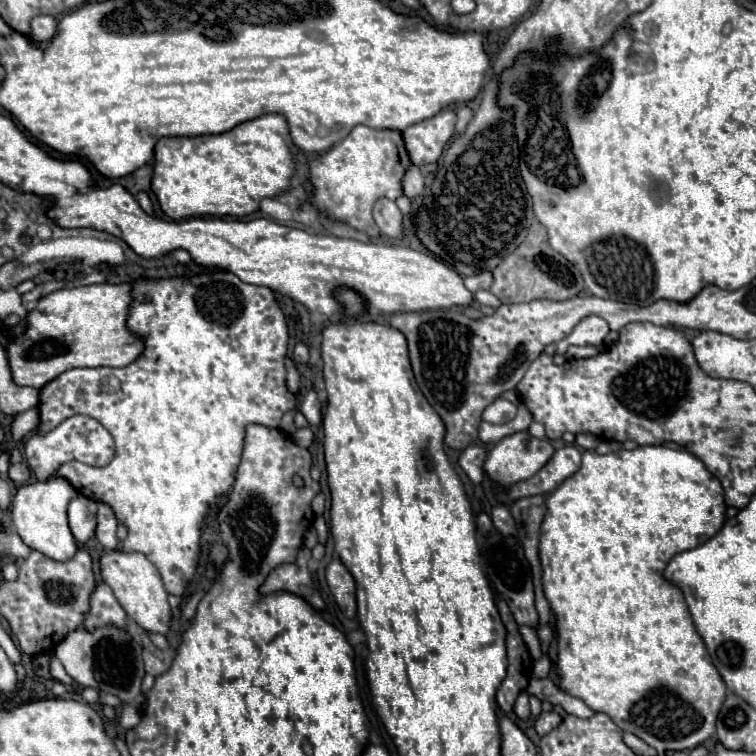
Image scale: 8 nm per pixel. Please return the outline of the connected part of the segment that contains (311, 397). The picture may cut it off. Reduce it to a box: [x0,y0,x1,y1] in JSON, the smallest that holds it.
[298,391,322,425]

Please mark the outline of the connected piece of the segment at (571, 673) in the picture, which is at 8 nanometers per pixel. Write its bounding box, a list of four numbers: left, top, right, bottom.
[538,445,726,753]

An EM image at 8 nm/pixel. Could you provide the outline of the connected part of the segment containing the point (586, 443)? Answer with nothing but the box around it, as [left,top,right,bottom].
[575,433,598,450]

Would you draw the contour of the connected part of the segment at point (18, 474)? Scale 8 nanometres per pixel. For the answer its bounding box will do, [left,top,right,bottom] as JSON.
[6,463,30,483]

